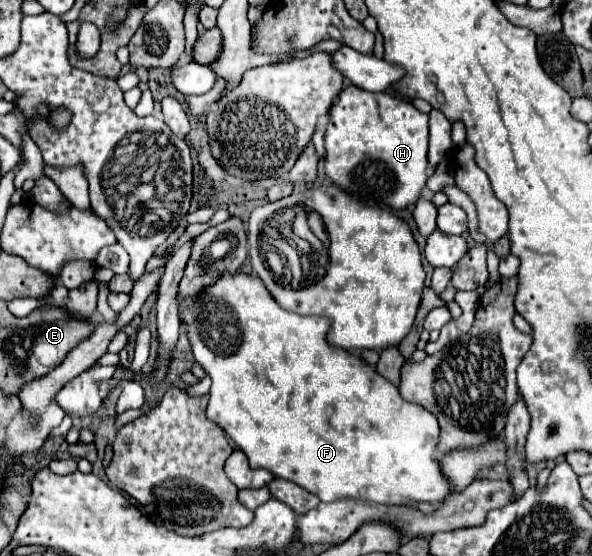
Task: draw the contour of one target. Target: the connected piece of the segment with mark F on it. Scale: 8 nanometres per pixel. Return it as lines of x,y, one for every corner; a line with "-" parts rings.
245,273
235,275
221,275
221,281
217,281
213,287
209,287
205,293
201,293
201,299
191,303
185,313
181,315
183,329
189,335
191,349
195,355
195,361
209,373
211,377
211,401
207,407
207,417
223,427
223,431
235,441
235,445
247,455
249,465
255,469
267,469
279,479
293,481
307,489
309,493
317,495
323,503
333,503
341,499
353,499
363,503
385,503
385,505
403,505
411,501
443,501
449,493
449,485
445,483
445,477
441,477
439,461
435,457
435,445
439,439
439,425
433,413
425,411
421,405
405,403
397,391
395,385
391,385
385,377
381,377
375,369
365,365
359,357
349,355
347,351
329,347
325,341
325,335
329,331
329,319
325,317
309,317
309,315
297,315
281,309
275,299
271,299
269,291
261,283
259,277
251,277

